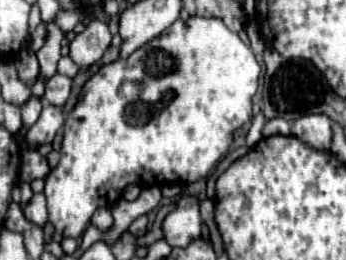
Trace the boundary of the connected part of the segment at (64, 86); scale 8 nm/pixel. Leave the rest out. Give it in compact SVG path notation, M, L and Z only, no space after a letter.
M55 74L47 84L45 84L45 100L53 106L63 106L69 98L69 90L71 90L71 78Z

